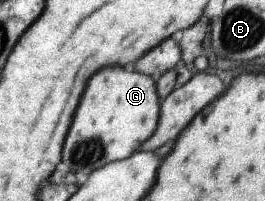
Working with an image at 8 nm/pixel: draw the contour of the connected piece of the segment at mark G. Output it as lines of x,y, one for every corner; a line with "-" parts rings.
117,66
101,68
87,80
73,112
61,150
61,162
67,164
71,172
88,175
109,162
124,159
139,150
141,143
153,134
159,115
160,100
150,76

